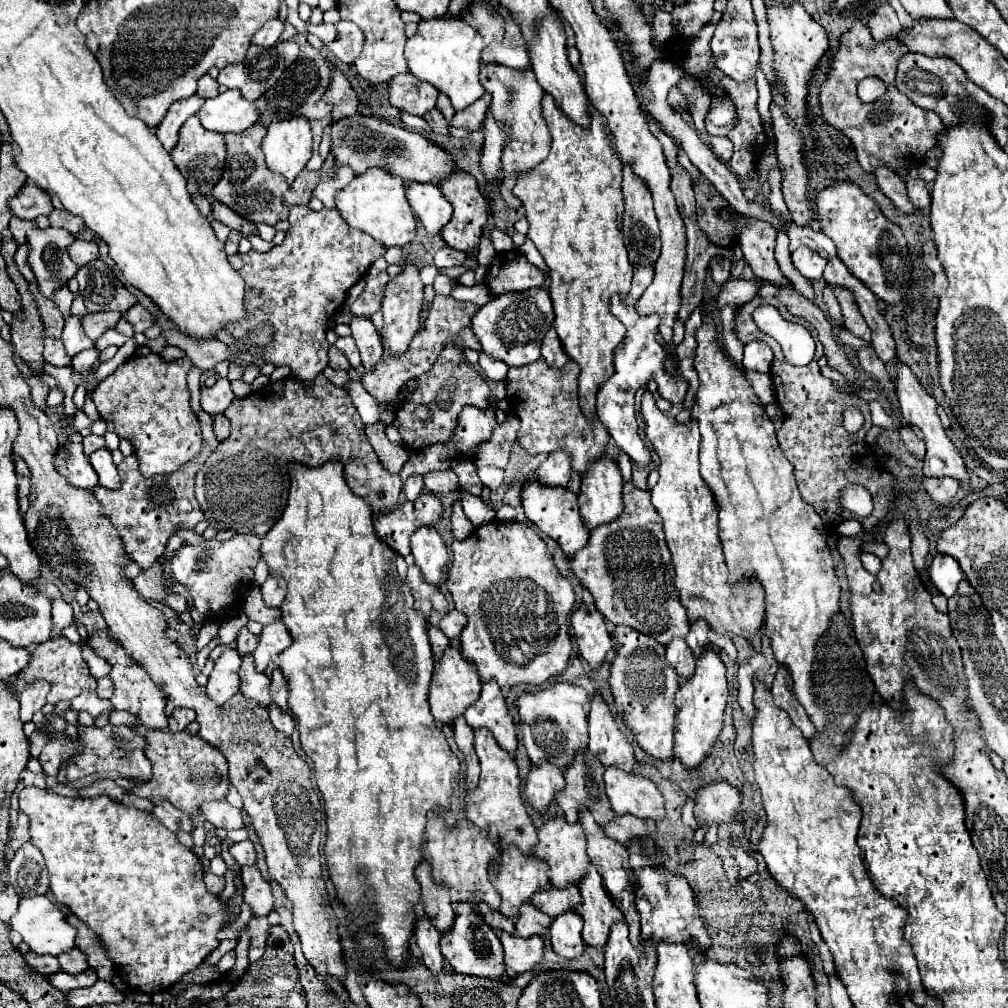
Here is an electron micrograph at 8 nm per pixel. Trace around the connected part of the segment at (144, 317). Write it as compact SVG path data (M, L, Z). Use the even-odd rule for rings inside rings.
M136 304L136 306L132 306L126 314L124 314L124 318L134 326L134 332L138 334L138 332L144 332L144 330L148 330L154 322L152 322L152 316L148 314L148 310L146 308L142 308L140 304Z

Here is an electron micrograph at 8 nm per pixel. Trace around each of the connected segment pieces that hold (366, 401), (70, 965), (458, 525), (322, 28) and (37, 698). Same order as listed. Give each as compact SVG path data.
M350 382L350 390L348 390L348 394L350 394L350 398L354 400L354 406L358 408L358 414L362 416L362 420L368 422L368 424L376 422L382 410L392 408L392 404L388 404L388 406L378 404L376 398L370 396L370 394L364 390L364 386L362 386L360 382Z
M74 948L72 952L64 952L58 956L60 964L62 964L62 970L68 972L68 974L80 974L88 968L88 960L86 960L86 954L80 950L80 948Z
M460 502L454 504L454 508L452 508L452 534L454 534L454 538L456 538L456 540L464 540L464 538L468 538L472 532L474 532L474 526L472 526L472 522L466 518L466 514L464 514L464 510L462 510L462 504L460 504Z
M308 24L308 32L318 36L324 44L332 42L336 38L336 30L334 30L334 24Z
M44 680L28 684L24 692L20 694L20 720L28 722L32 720L34 712L38 712L46 704L46 696L50 692L50 684L44 684Z

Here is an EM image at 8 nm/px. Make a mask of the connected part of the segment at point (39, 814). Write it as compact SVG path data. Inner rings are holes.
M24 788L20 792L20 810L30 818L30 834L32 834L32 844L42 852L44 860L46 860L46 868L50 872L50 890L54 892L56 900L66 904L84 924L88 924L88 928L96 930L112 958L112 962L116 964L116 970L120 972L120 978L130 984L134 982L134 990L138 992L146 992L146 994L156 994L162 992L166 988L170 988L172 984L180 982L184 974L196 970L206 956L218 948L218 930L222 930L224 926L228 926L228 902L222 900L220 896L214 896L206 890L204 884L204 868L200 864L200 858L186 846L182 846L176 838L174 832L170 832L166 826L162 826L152 814L136 810L136 808L126 808L120 802L110 800L108 796L96 796L96 798L66 798L42 788Z

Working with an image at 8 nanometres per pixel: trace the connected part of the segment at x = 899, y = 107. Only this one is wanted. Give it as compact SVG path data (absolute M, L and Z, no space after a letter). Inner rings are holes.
M856 22L840 42L842 44L834 56L828 80L822 84L820 92L820 108L824 120L830 126L842 130L852 140L858 162L868 174L874 174L880 166L886 166L890 170L908 170L922 164L924 154L936 146L936 136L938 132L942 132L944 124L940 122L936 112L912 104L912 100L908 100L898 92L898 88L894 88L896 66L900 62L900 56L908 52L906 44L894 38L876 42L870 30L860 22ZM868 76L880 78L886 84L886 92L876 102L864 104L856 94L856 86Z

